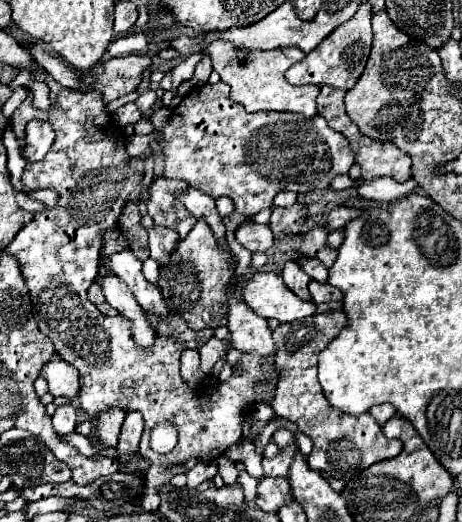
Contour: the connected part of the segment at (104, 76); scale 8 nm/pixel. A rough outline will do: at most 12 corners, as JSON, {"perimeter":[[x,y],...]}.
{"perimeter":[[31,46],[31,58],[63,88],[97,90],[109,104],[133,92],[153,64],[129,54],[75,70]]}

